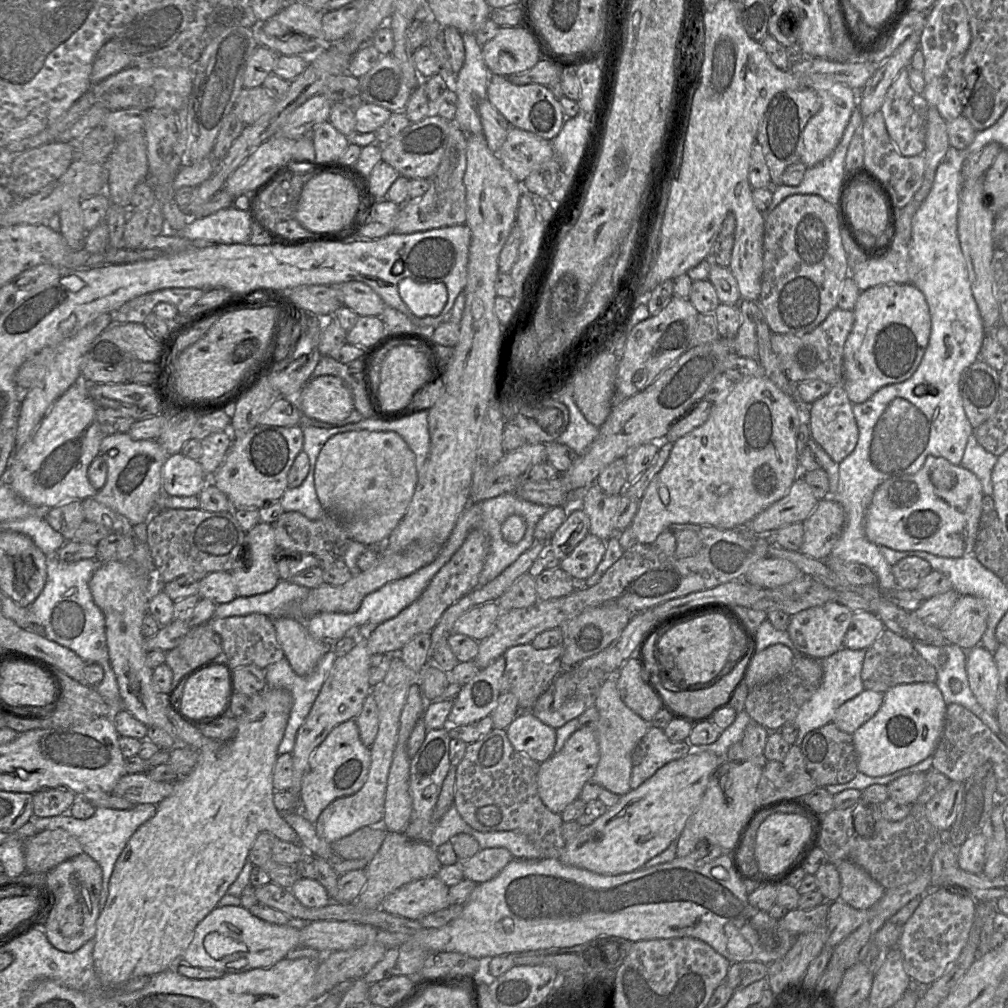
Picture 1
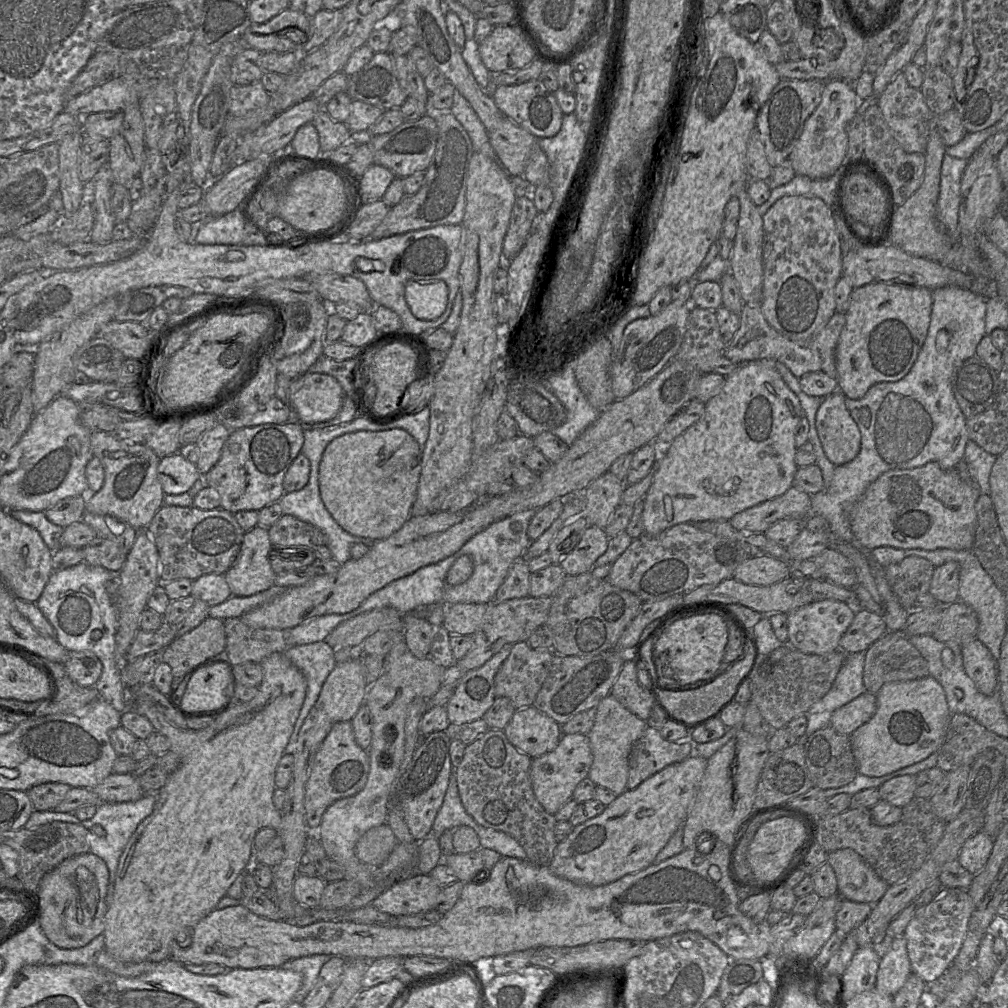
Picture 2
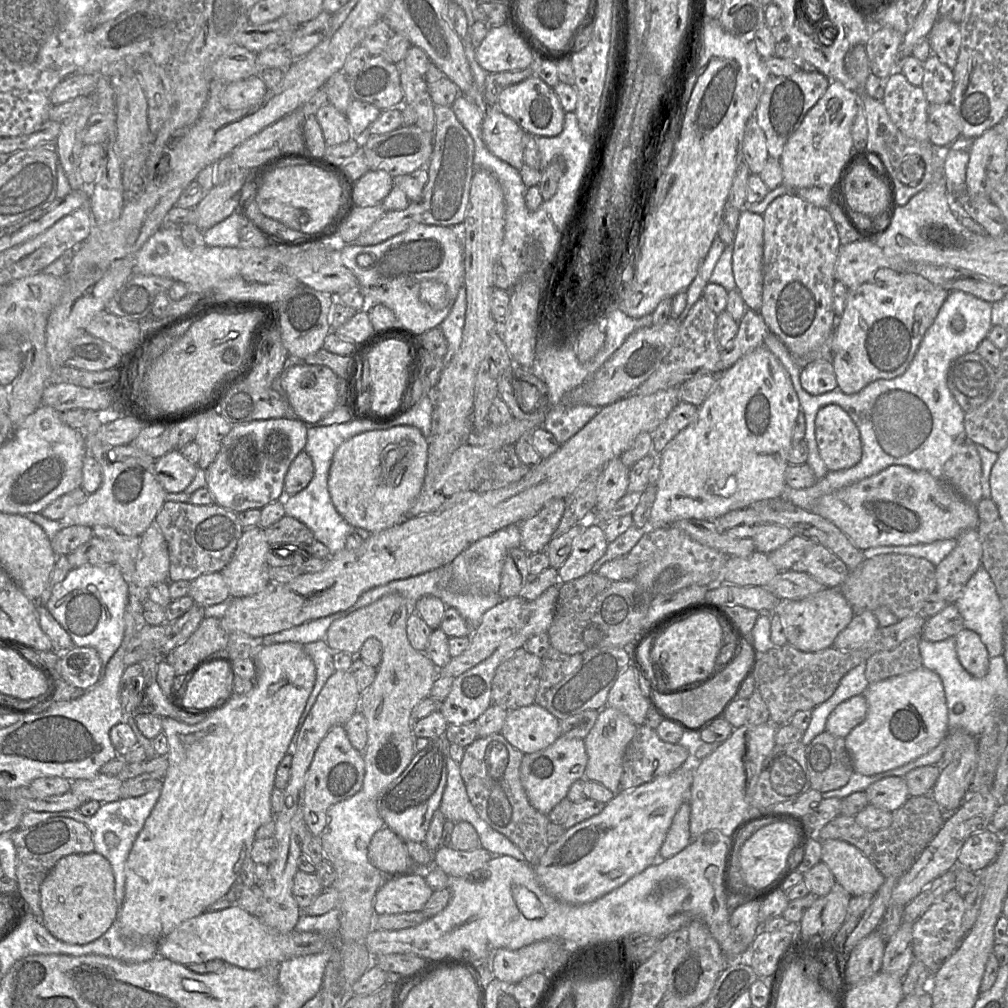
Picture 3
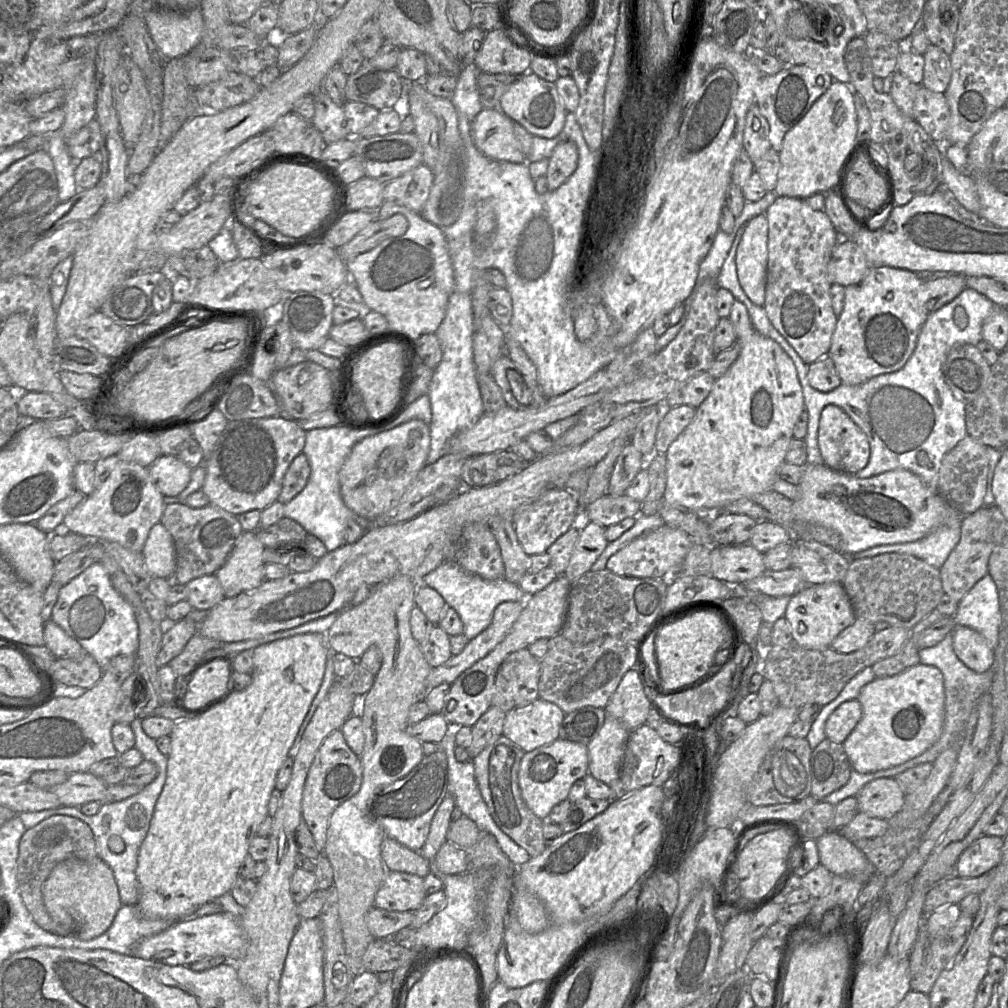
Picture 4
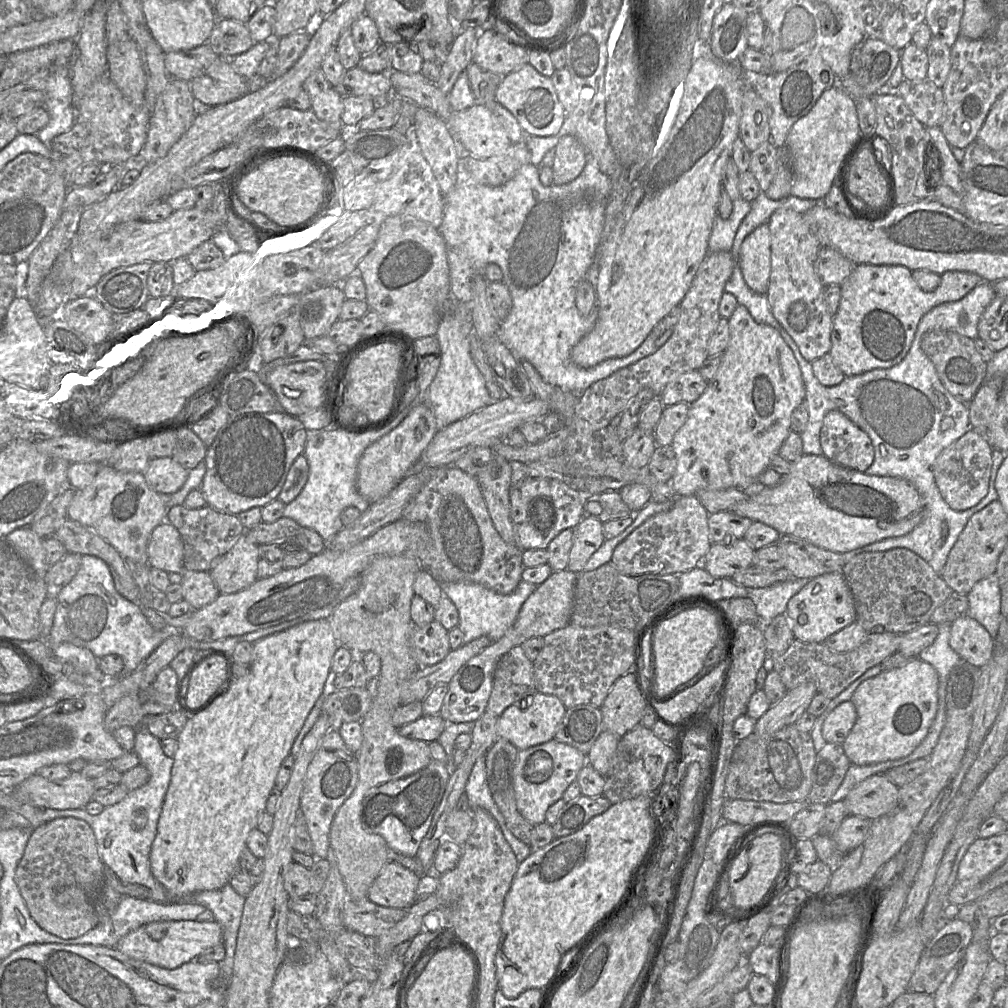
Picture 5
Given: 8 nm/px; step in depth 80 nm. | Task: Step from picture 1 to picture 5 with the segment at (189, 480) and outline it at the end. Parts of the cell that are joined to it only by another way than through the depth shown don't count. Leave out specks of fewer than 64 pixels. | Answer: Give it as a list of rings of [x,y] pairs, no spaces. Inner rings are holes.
[[[172,456],[151,458],[144,477],[156,492],[174,494],[186,482],[189,470],[184,468]]]

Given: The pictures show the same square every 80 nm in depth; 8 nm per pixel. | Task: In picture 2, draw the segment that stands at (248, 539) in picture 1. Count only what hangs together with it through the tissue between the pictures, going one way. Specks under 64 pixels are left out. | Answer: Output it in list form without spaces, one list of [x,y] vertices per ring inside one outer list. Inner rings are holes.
[[[257,525],[244,533],[239,554],[224,574],[232,596],[252,596],[275,585],[276,574],[269,560],[269,554],[272,548],[273,545],[270,542],[267,528]]]

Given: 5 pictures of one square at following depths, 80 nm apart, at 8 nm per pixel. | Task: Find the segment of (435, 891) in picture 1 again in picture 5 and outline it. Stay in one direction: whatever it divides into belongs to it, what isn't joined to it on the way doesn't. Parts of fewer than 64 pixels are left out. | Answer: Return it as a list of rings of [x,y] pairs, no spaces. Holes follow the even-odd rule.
[[[390,859],[368,891],[368,899],[377,905],[409,909],[417,900],[420,876]]]

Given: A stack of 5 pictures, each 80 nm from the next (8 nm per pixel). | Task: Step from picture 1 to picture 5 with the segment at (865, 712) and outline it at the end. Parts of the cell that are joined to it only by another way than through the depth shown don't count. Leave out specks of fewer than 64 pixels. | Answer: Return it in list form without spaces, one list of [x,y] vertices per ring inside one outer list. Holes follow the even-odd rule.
[[[852,701],[839,704],[826,716],[822,725],[822,736],[826,743],[843,744],[857,720]]]

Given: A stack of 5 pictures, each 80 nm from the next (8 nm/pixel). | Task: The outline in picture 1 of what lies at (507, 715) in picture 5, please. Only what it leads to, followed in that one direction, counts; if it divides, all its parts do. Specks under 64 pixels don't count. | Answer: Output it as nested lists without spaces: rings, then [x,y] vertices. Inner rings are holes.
[[[521,711],[506,728],[514,749],[542,763],[554,754],[556,729],[539,719],[531,711]]]

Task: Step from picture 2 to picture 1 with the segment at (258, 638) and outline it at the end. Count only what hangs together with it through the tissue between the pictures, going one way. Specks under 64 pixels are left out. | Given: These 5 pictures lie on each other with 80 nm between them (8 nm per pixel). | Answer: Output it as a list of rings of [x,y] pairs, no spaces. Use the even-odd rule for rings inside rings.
[[[260,613],[245,616],[232,616],[226,618],[213,617],[207,623],[220,635],[222,649],[227,660],[234,668],[245,665],[254,665],[265,669],[270,664],[282,660],[285,655],[277,639],[274,618]]]

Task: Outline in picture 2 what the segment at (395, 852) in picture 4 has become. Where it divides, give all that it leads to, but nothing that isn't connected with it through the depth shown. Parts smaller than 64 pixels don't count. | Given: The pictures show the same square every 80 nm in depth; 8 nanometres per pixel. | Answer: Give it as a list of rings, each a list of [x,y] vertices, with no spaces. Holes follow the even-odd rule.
[[[386,823],[367,830],[357,841],[355,854],[366,865],[376,868],[384,863],[398,839]]]

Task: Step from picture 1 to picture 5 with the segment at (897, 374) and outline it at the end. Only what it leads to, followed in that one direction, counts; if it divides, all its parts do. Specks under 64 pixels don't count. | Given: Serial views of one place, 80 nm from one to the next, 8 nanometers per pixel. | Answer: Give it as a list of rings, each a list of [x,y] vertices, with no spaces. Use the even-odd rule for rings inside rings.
[[[855,265],[851,274],[840,284],[840,302],[832,319],[831,349],[834,365],[845,376],[859,375],[873,369],[893,367],[903,360],[910,349],[917,325],[924,314],[937,305],[961,299],[983,280],[974,273],[947,271],[932,292],[923,291],[912,277],[912,271],[902,265]]]

